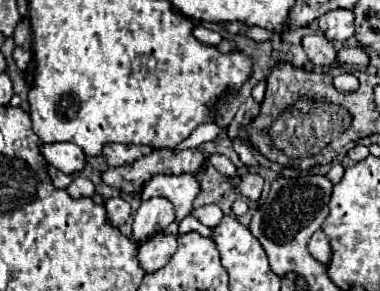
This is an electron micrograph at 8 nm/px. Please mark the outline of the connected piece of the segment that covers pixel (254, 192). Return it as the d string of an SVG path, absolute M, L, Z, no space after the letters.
M243 173L243 175L239 175L237 189L249 201L259 201L263 191L263 179L257 173Z

